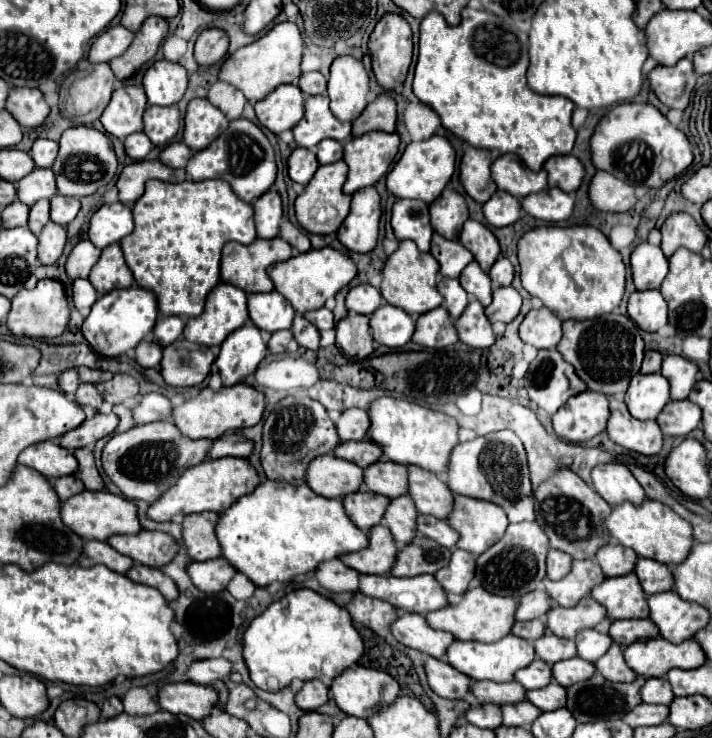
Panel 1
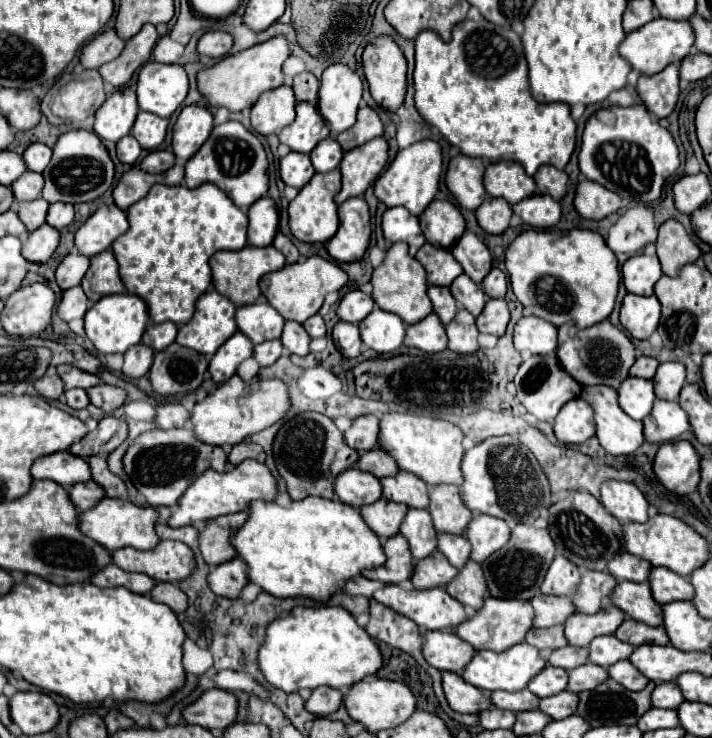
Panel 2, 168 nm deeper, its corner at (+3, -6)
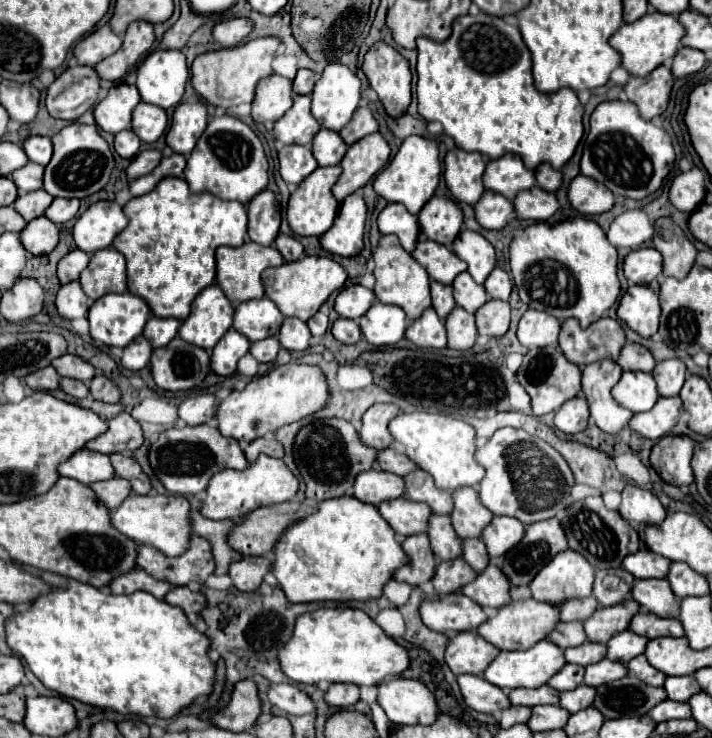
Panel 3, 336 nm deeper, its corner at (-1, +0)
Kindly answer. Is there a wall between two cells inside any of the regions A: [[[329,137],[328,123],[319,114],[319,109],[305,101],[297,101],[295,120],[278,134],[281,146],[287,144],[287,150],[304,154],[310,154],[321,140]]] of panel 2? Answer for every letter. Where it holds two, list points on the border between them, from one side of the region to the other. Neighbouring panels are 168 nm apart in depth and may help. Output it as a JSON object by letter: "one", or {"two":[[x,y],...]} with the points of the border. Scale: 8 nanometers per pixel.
{"A":"one"}

